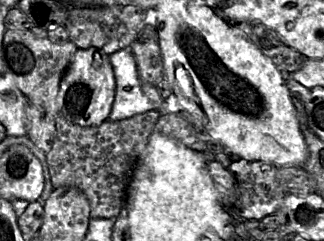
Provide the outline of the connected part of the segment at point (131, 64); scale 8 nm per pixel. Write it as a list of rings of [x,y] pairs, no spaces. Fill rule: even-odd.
[[[121,49],[109,56],[114,70],[116,92],[108,119],[119,121],[156,110],[156,105],[141,90],[142,83],[132,52]]]

